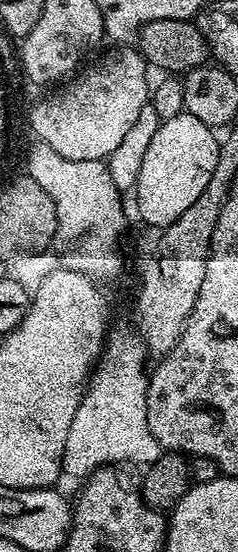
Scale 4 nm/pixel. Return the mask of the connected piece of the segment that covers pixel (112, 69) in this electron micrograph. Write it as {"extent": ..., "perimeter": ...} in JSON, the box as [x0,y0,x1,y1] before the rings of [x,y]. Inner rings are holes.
{"extent":[36,45,152,161],"perimeter":[[[130,45],[123,46],[121,49],[114,49],[111,55],[104,56],[95,67],[88,67],[79,74],[76,85],[72,89],[67,87],[59,106],[40,108],[36,113],[36,125],[41,142],[47,143],[52,149],[56,149],[56,153],[60,153],[60,157],[68,157],[72,161],[92,161],[93,159],[106,161],[116,149],[116,145],[120,145],[120,141],[124,141],[124,133],[128,133],[128,129],[132,129],[132,125],[136,125],[136,117],[140,117],[140,109],[144,109],[148,105],[148,96],[152,91],[152,80],[150,81],[149,77],[146,76],[148,64],[142,58],[142,52]]]}

